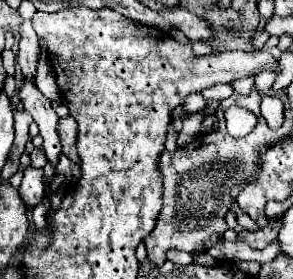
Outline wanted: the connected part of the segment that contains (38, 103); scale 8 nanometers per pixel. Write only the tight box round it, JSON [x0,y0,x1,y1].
[18,76,60,164]

